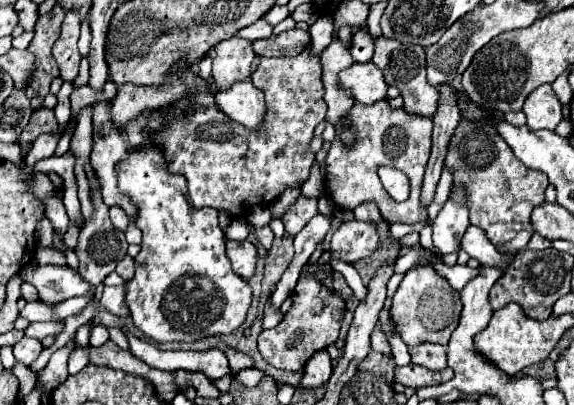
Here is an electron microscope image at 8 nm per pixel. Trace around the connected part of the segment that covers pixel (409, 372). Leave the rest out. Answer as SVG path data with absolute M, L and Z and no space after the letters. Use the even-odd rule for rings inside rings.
M406 365L406 367L398 367L396 369L396 377L394 381L402 383L402 385L408 385L408 387L428 387L428 385L440 385L440 383L446 383L454 377L452 369L446 367L444 371L430 371L430 369L424 369L420 365Z

